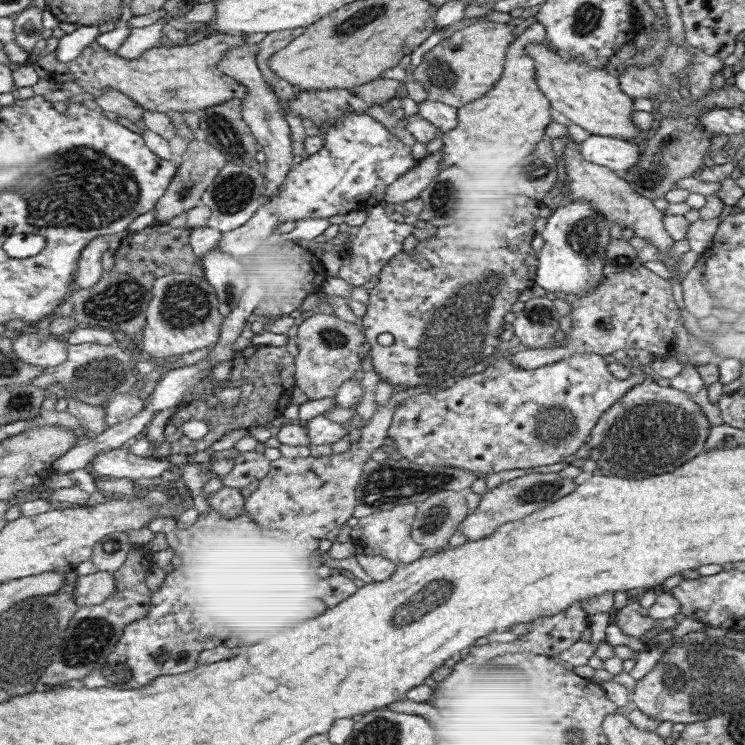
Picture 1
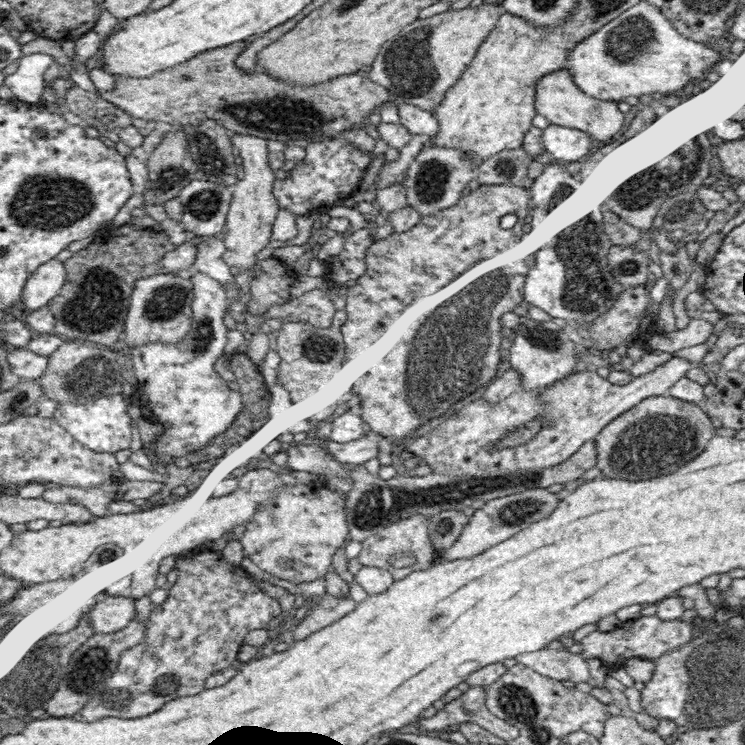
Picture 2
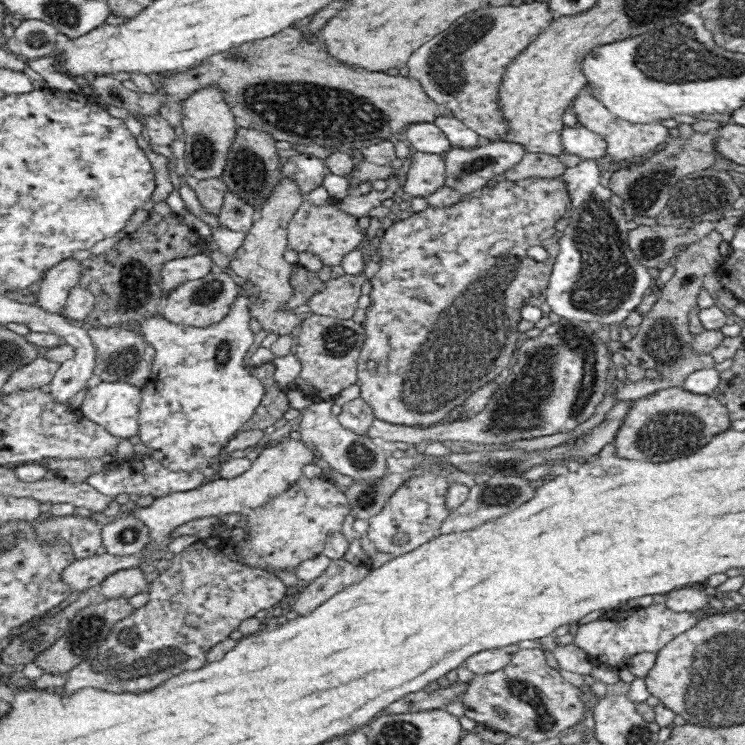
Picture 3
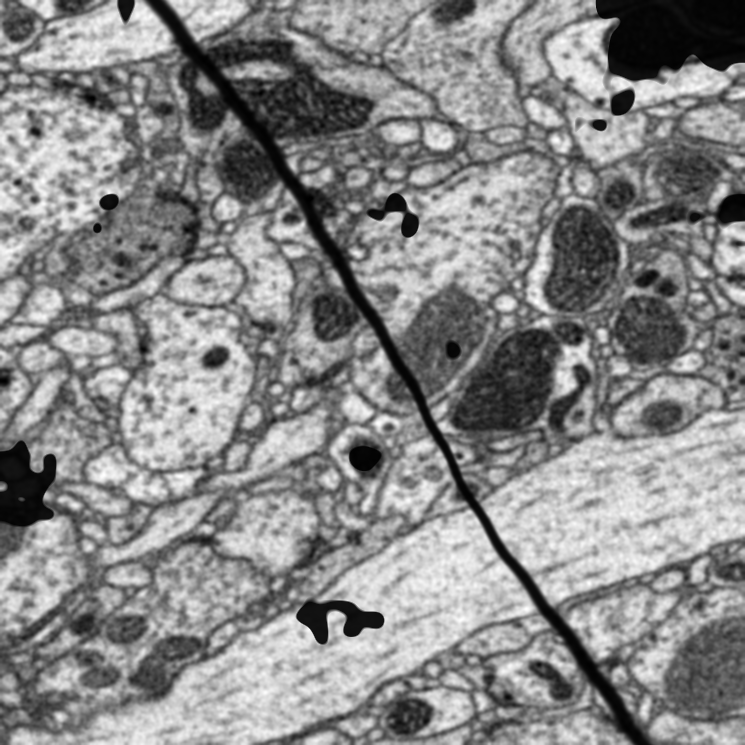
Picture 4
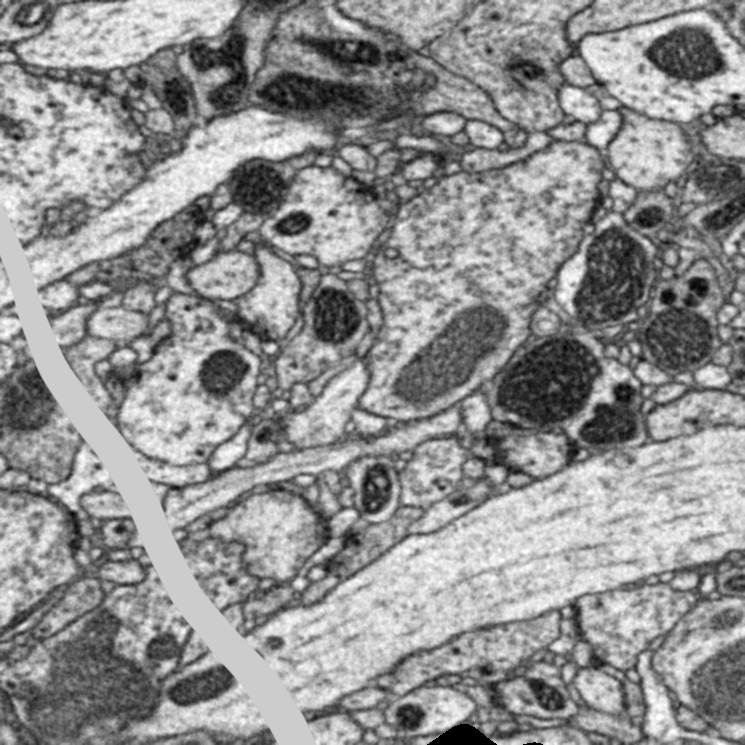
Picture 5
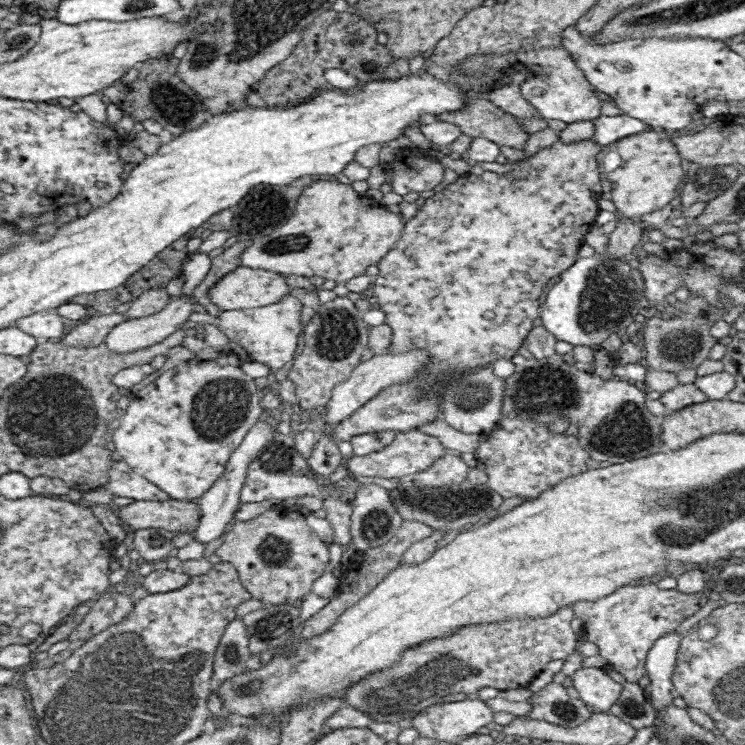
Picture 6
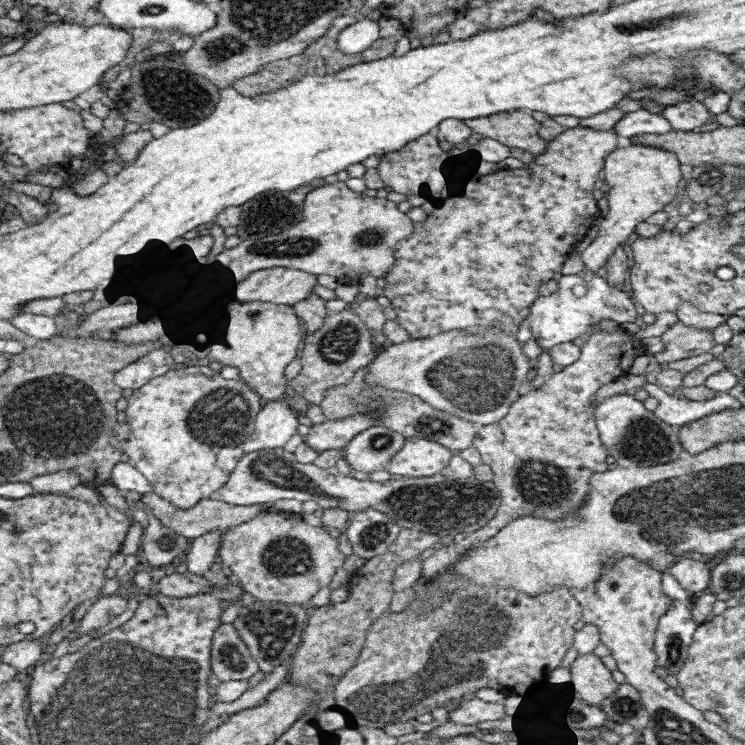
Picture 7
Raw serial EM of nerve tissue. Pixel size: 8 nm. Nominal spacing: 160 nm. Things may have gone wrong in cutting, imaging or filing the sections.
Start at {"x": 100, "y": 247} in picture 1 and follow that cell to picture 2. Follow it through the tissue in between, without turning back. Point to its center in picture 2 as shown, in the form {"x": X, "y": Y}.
{"x": 47, "y": 285}

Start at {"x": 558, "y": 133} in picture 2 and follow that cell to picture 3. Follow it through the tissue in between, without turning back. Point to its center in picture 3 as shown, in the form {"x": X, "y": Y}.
{"x": 579, "y": 141}

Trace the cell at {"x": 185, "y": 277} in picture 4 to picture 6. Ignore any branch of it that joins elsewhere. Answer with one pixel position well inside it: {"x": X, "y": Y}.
{"x": 244, "y": 288}

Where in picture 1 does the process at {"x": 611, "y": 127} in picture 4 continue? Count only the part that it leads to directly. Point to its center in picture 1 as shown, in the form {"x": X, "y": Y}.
{"x": 591, "y": 98}

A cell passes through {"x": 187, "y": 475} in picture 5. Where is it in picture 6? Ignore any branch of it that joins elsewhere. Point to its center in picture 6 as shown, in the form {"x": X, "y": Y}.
{"x": 125, "y": 483}

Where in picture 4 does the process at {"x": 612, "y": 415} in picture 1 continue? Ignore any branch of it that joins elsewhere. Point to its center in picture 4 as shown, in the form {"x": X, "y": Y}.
{"x": 665, "y": 403}

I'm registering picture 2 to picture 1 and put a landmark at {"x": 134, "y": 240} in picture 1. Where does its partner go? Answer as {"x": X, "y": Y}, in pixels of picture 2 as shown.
{"x": 103, "y": 243}

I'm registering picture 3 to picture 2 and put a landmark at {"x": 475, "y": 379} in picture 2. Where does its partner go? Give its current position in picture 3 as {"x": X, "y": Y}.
{"x": 483, "y": 364}

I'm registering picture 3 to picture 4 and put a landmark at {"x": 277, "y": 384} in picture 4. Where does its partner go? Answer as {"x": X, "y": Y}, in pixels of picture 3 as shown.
{"x": 283, "y": 399}

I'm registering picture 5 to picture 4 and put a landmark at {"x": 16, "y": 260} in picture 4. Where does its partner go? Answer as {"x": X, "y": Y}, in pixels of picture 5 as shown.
{"x": 32, "y": 241}

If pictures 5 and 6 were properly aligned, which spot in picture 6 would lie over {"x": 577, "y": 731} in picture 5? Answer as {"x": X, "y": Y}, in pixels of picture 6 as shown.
{"x": 585, "y": 741}

